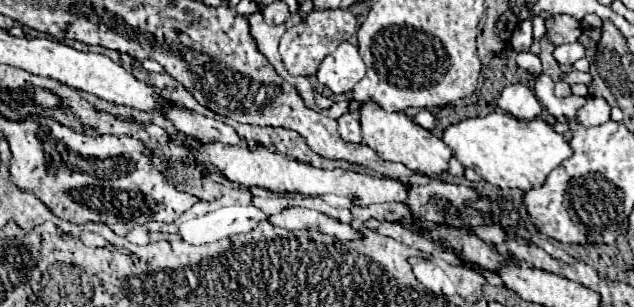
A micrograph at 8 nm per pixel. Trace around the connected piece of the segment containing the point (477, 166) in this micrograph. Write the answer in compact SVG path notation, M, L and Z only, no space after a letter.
M493 112L485 118L469 118L445 130L443 142L453 150L455 158L473 168L489 184L505 188L539 188L549 172L573 156L569 142L541 118L517 120L507 112Z

